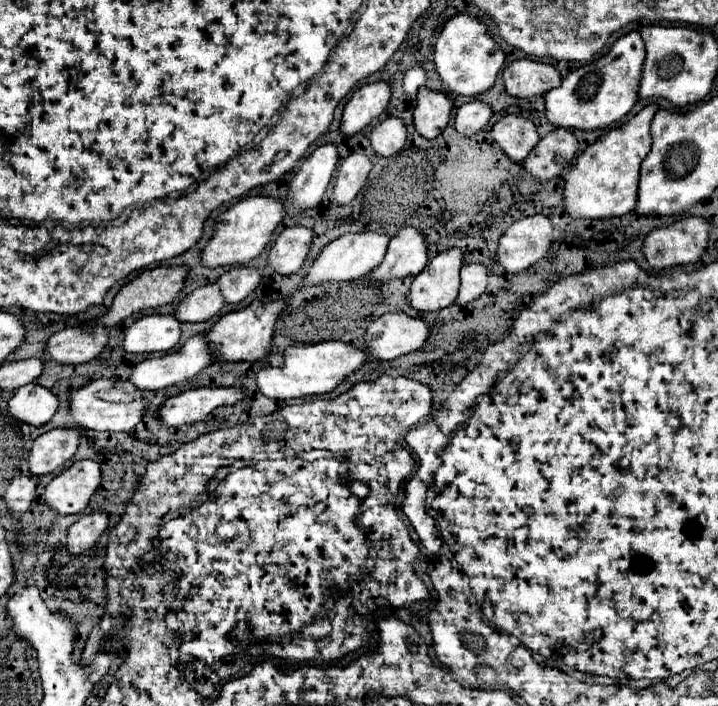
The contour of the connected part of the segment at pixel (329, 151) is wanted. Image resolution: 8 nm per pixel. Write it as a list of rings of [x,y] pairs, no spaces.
[[[335,144],[319,146],[301,164],[301,170],[291,180],[289,200],[301,210],[319,206],[323,200],[323,194],[331,182],[331,176],[337,168],[337,162],[339,162],[339,152],[337,152]]]

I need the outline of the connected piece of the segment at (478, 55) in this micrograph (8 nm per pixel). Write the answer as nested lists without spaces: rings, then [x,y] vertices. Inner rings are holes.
[[[461,12],[447,20],[435,46],[435,66],[449,92],[477,96],[489,90],[497,78],[497,72],[503,68],[503,62],[505,62],[503,50],[491,38],[487,26],[477,16]]]

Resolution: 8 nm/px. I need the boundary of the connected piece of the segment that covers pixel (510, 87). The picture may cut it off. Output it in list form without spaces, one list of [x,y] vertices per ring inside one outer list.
[[[529,58],[511,62],[503,72],[505,88],[511,96],[529,98],[535,94],[545,94],[561,84],[561,74],[555,66],[535,62]]]

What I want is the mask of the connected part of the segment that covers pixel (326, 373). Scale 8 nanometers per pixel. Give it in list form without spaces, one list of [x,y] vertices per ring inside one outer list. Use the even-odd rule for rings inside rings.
[[[319,342],[307,346],[289,346],[285,350],[285,362],[279,368],[263,368],[257,374],[259,390],[275,400],[291,400],[313,394],[333,392],[341,382],[345,382],[355,370],[367,362],[367,354],[345,342]]]

